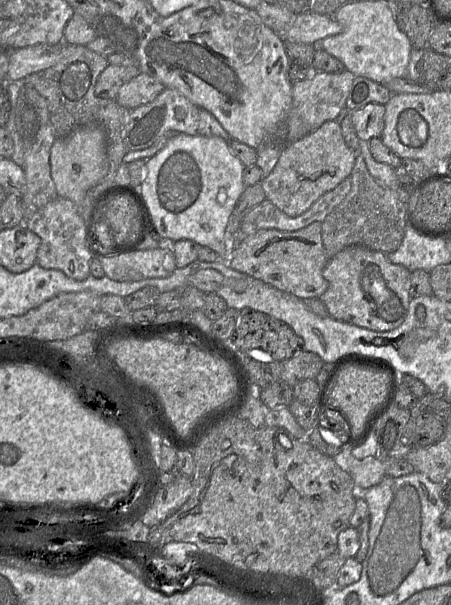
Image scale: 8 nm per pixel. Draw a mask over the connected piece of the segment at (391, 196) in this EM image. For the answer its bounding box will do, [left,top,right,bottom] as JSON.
[322,152,408,260]

